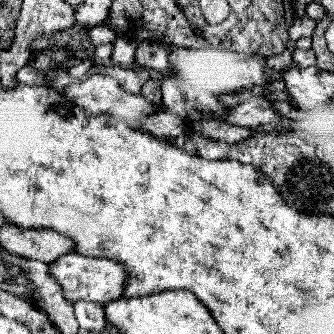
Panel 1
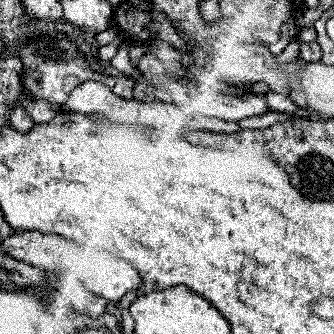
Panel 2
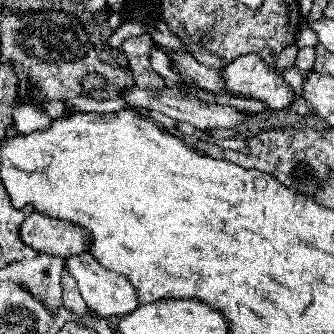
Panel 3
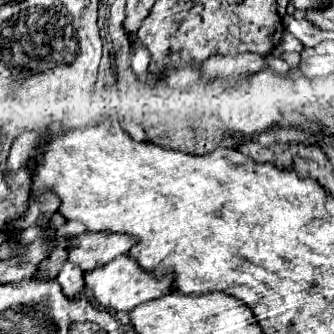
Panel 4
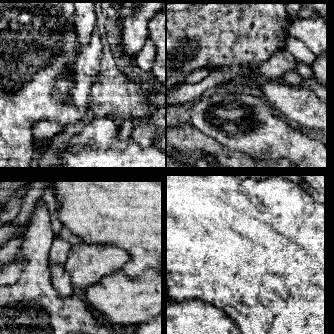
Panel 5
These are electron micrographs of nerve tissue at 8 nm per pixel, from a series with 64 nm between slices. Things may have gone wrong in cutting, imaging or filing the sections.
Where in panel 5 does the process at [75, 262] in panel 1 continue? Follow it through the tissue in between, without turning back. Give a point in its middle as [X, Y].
[127, 303]

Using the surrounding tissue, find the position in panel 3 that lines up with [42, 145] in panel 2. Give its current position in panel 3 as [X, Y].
[46, 140]

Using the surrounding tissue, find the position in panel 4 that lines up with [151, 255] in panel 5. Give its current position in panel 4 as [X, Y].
[168, 240]

